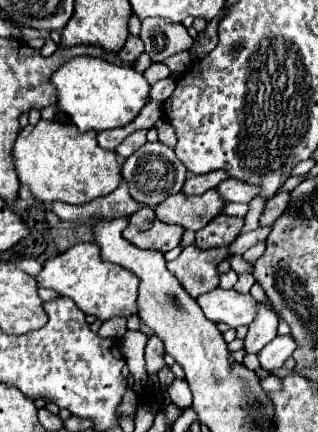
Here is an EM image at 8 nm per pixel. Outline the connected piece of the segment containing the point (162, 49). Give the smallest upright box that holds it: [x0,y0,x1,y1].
[141,17,194,63]

